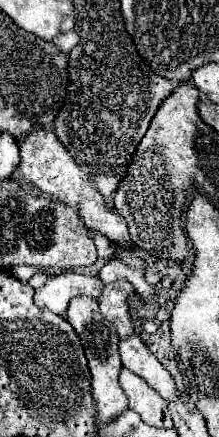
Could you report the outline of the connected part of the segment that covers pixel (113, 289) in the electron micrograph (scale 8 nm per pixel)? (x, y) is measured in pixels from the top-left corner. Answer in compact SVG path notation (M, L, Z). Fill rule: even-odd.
M116 280L112 284L106 284L106 288L98 300L102 316L114 324L120 340L136 334L136 328L132 324L132 316L128 312L128 304L126 304L126 298L132 292L134 292L134 286L128 280Z

